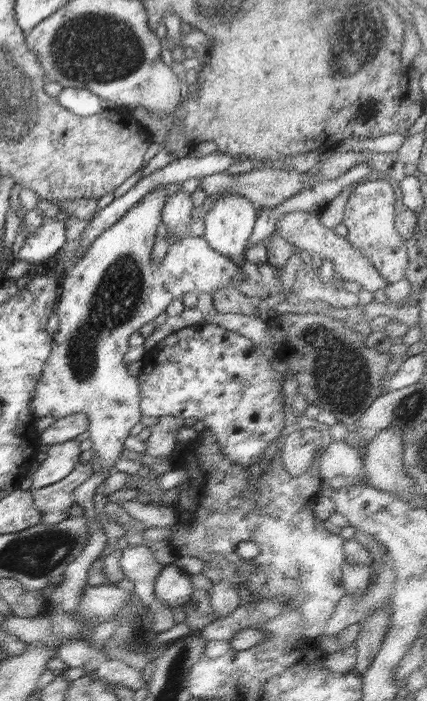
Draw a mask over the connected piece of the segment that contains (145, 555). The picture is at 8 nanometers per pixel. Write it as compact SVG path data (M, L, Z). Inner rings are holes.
M130 545L123 548L120 568L124 572L124 577L134 584L134 594L140 598L141 604L150 608L152 602L156 600L155 581L164 564L158 562L148 546Z

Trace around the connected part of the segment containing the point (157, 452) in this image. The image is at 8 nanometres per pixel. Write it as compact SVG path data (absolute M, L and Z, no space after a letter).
M161 416L158 423L151 426L145 454L154 458L170 458L177 444L176 434L187 423L177 416Z

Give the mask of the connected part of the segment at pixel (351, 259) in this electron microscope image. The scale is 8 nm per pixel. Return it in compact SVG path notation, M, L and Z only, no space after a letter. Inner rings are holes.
M292 211L282 214L276 224L276 232L280 232L280 237L285 239L290 245L295 245L298 249L306 250L311 255L319 255L322 260L330 260L334 264L335 274L341 277L342 281L352 281L360 284L362 290L380 294L388 288L388 282L380 277L376 267L356 248L353 248L351 242L346 237L339 236L333 229L326 228L320 222L320 216L315 213L305 211Z

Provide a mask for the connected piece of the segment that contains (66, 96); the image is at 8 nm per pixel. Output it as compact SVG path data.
M63 88L59 94L57 102L77 116L95 116L104 109L103 100L88 89Z

